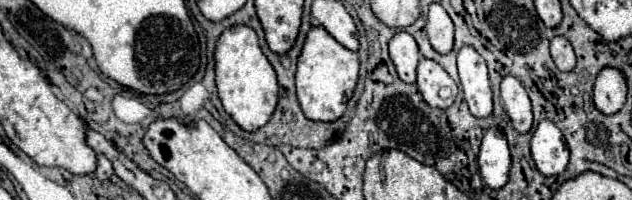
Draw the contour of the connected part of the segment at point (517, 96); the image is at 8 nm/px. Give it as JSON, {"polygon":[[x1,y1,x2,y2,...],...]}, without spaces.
{"polygon":[[506,76,500,86,500,96,502,96,504,108,512,120,512,126,520,134,526,134,532,128,532,104,530,104,530,98,528,98,522,82,518,86,518,78]]}

